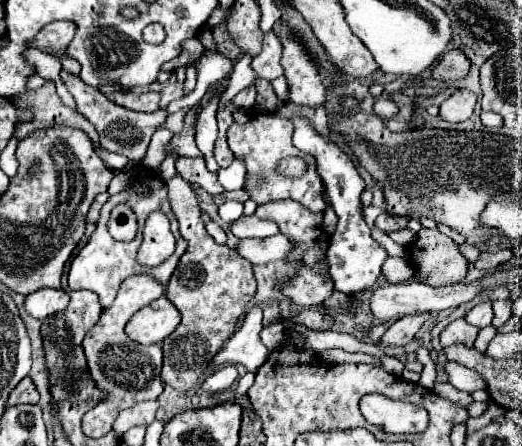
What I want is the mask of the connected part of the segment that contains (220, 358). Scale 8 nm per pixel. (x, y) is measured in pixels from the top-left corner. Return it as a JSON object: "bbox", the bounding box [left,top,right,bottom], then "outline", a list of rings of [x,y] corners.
{"bbox":[208,306,268,372],"outline":[[[254,306],[242,320],[242,326],[232,334],[232,338],[224,344],[224,348],[212,358],[208,370],[218,370],[222,364],[242,364],[248,372],[256,372],[256,368],[268,358],[266,346],[260,342],[262,330],[262,308]]]}

